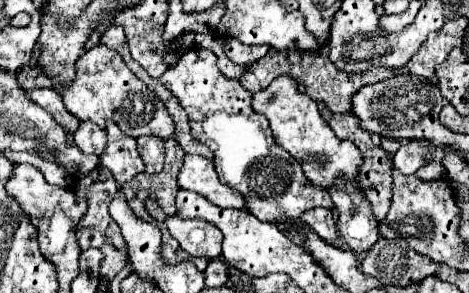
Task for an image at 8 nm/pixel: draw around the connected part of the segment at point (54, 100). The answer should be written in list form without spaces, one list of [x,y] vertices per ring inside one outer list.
[[[38,88],[38,90],[32,90],[30,94],[30,100],[40,104],[44,110],[48,110],[56,122],[60,122],[66,130],[74,132],[80,124],[80,120],[76,120],[72,114],[68,114],[68,110],[64,108],[64,102],[60,98],[60,94],[52,92],[52,90],[46,90],[46,88]]]

